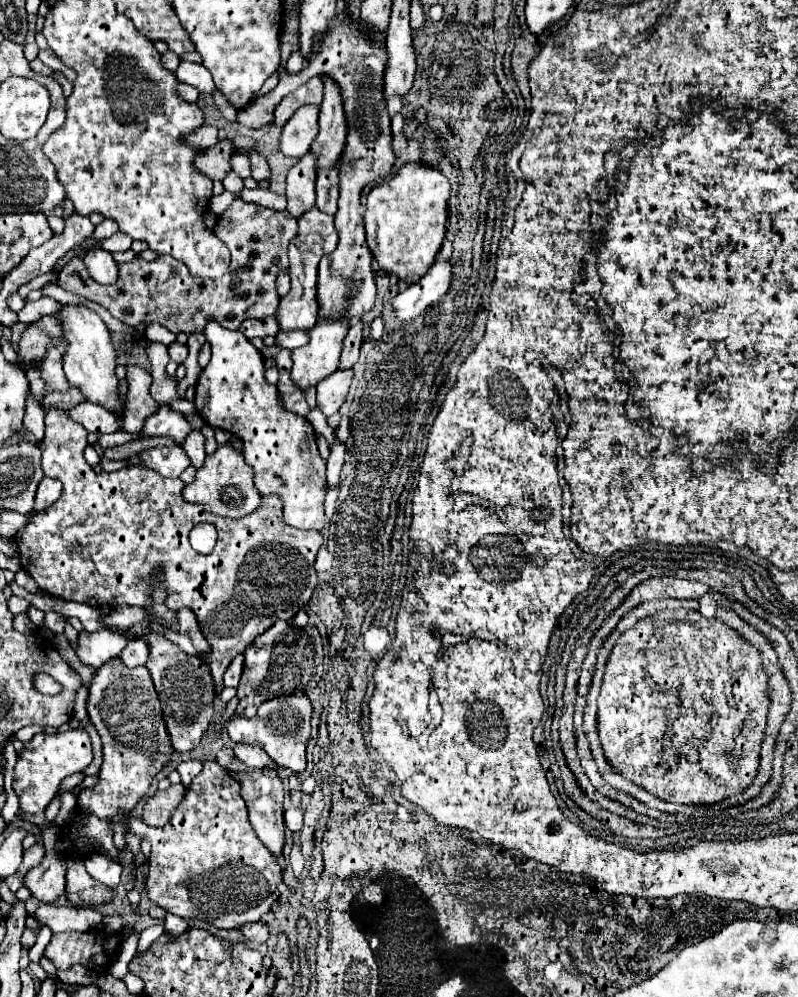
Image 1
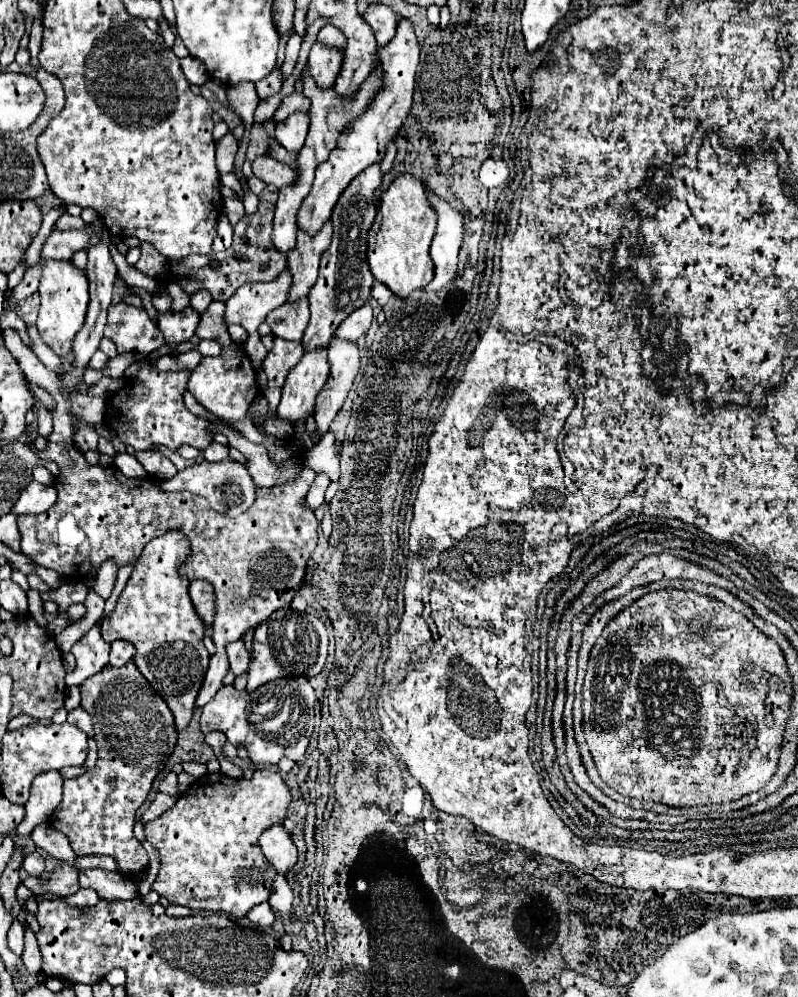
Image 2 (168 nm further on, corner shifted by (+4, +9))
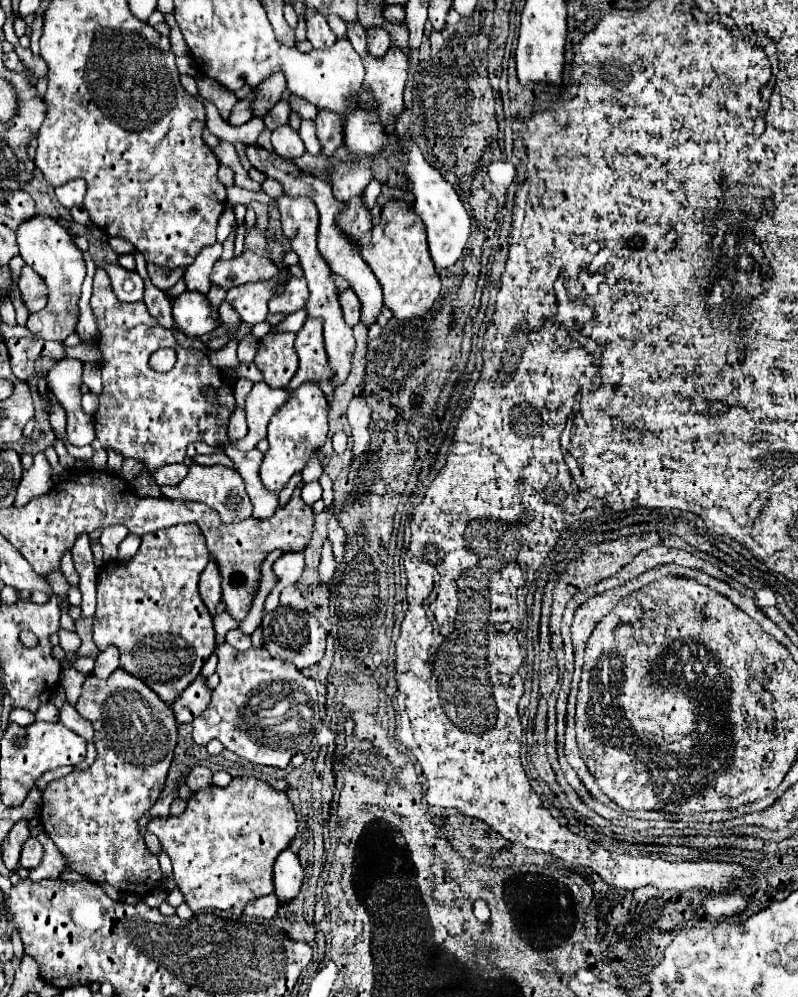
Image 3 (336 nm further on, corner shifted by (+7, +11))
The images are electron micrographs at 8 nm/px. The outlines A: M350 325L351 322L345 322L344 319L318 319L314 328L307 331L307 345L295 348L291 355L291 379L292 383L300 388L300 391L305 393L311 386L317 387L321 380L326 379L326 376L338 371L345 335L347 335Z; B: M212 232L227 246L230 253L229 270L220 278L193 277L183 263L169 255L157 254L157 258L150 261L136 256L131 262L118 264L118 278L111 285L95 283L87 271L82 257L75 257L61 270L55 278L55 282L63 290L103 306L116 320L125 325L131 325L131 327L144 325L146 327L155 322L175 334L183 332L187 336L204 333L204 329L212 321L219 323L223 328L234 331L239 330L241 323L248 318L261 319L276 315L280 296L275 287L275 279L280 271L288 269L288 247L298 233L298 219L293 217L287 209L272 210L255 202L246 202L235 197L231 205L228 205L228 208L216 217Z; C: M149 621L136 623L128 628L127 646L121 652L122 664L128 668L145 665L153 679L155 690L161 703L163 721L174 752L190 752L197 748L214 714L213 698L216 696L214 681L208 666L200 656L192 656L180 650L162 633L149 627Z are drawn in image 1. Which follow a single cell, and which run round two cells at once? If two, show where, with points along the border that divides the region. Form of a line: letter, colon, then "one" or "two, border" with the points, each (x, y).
A: one
B: one
C: two, border (129, 639), (134, 636), (141, 636), (146, 641), (148, 656), (145, 664)

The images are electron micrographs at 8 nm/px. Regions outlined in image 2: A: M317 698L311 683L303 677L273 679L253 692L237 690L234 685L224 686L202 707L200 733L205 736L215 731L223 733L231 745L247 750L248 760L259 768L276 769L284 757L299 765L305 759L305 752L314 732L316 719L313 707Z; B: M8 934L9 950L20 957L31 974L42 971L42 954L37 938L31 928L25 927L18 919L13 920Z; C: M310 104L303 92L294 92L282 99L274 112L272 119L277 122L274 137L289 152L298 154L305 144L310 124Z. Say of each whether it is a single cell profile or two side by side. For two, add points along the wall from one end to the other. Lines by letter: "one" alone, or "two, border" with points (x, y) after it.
A: one
B: two, border (25, 927), (23, 929), (23, 950), (20, 957)
C: two, border (307, 113), (296, 111), (277, 122)

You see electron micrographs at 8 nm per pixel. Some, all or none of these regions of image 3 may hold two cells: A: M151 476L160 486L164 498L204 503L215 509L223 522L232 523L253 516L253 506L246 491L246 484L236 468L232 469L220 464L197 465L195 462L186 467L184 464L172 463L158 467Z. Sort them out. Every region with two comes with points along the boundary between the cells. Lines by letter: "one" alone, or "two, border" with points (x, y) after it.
A: two, border (189, 467), (187, 473), (177, 483), (162, 484), (160, 486)

